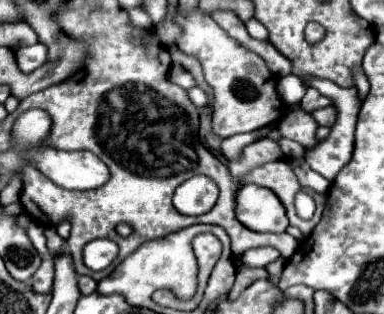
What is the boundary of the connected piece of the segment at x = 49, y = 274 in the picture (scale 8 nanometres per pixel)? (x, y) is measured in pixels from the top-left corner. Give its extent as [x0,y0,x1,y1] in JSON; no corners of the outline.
[29,259,53,293]

